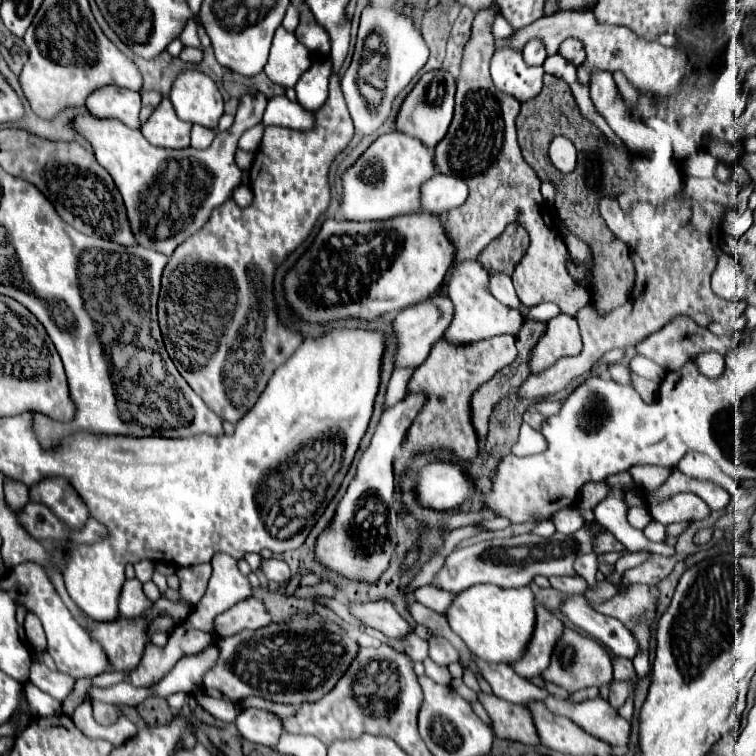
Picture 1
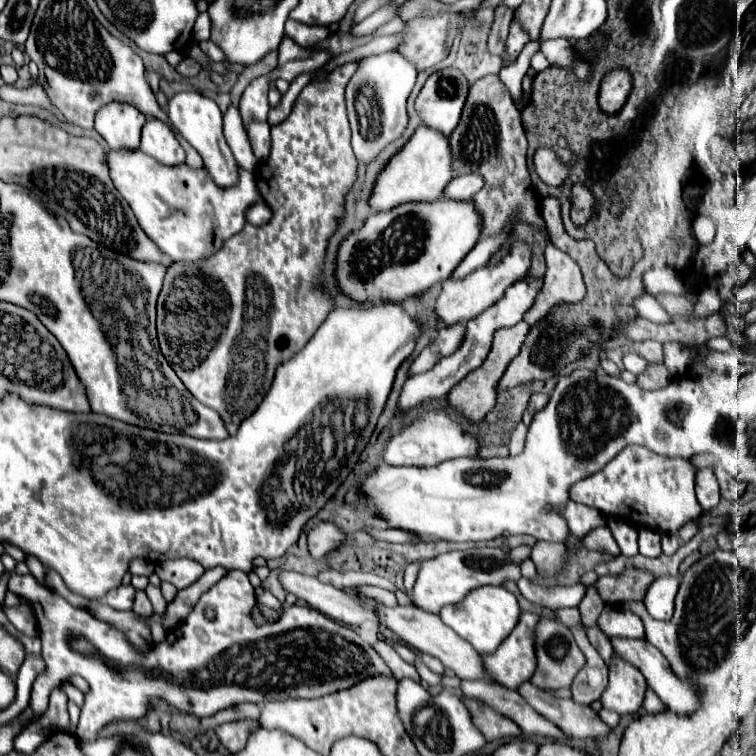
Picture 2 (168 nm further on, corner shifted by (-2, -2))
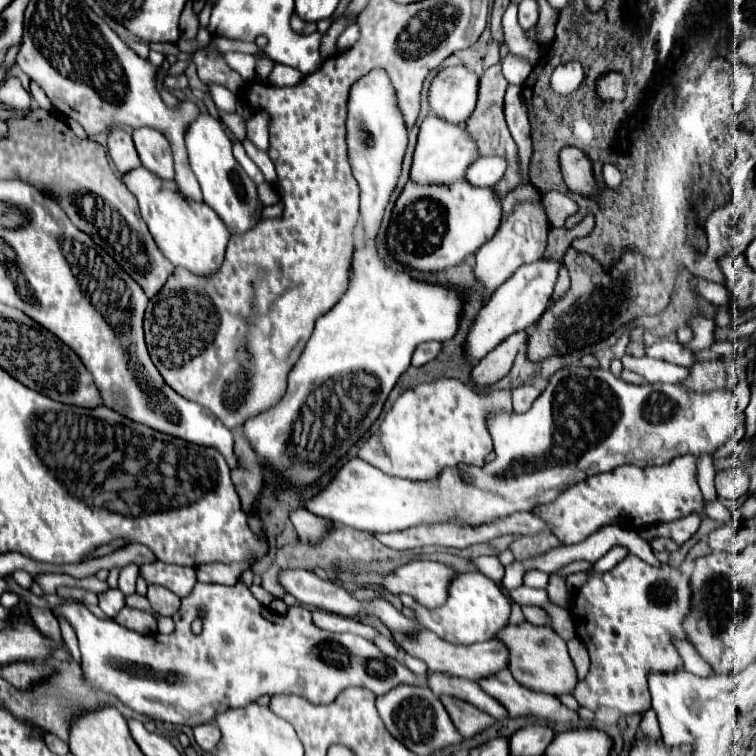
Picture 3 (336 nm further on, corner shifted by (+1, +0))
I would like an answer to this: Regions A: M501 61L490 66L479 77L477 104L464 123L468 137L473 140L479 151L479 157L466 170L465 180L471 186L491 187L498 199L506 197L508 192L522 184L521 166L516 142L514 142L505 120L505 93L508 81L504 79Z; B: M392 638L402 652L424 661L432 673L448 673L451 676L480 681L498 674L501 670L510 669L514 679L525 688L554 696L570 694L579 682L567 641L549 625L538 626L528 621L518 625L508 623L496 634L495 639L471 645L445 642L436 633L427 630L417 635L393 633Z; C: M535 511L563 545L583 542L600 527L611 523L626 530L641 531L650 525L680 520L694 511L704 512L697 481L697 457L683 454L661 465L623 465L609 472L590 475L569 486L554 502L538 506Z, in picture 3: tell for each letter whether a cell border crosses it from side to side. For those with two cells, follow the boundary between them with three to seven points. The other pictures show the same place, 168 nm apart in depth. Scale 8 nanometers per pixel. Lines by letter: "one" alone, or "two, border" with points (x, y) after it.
A: two, border (479, 157), (498, 155), (506, 163), (502, 176), (491, 187)
B: two, border (495, 638), (497, 637), (508, 649), (508, 668)
C: one

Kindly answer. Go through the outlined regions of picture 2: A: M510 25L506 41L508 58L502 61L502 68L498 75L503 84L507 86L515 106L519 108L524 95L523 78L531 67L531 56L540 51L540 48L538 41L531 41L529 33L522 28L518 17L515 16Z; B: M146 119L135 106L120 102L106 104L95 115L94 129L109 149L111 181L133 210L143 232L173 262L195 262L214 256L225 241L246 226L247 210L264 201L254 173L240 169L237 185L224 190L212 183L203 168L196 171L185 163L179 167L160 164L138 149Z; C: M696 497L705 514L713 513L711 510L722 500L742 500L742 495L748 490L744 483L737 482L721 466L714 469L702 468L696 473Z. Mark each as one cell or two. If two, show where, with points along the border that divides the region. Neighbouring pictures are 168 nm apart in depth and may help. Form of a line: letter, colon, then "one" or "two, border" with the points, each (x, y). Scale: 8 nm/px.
A: two, border (530, 41), (522, 48), (512, 63), (502, 67)
B: two, border (137, 149), (123, 150), (109, 150)
C: two, border (714, 469), (713, 473), (717, 480), (719, 494), (723, 499)

